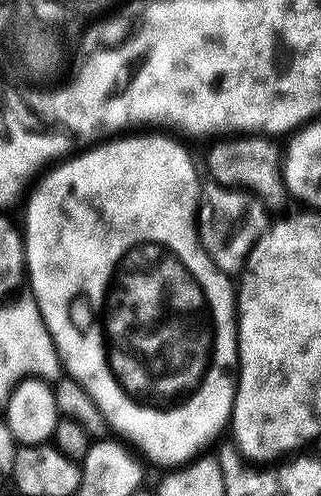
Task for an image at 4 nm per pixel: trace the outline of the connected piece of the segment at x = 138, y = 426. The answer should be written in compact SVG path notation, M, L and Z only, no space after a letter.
M130 133L125 137L114 137L47 170L25 200L24 267L28 272L28 283L30 279L29 294L33 295L44 317L44 325L56 345L65 374L84 385L88 397L92 397L100 413L104 413L107 428L119 440L125 441L135 452L142 451L141 458L147 464L150 462L162 467L161 469L173 469L199 458L205 452L202 450L222 430L227 430L230 415L234 412L238 369L238 321L235 284L231 276L225 275L214 264L206 251L200 227L198 231L198 171L194 168L194 159L176 140L169 139L166 135L169 134Z

